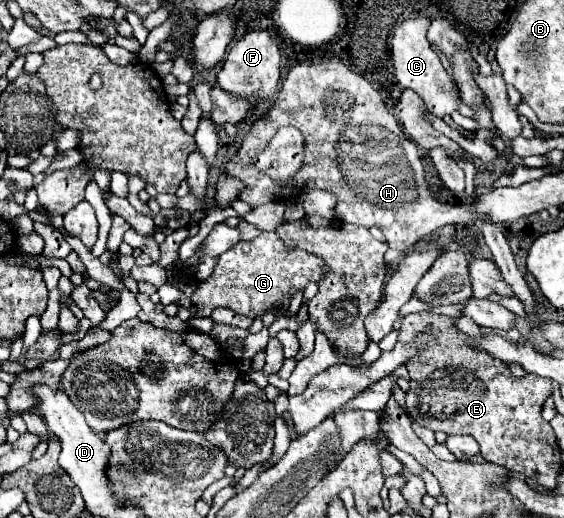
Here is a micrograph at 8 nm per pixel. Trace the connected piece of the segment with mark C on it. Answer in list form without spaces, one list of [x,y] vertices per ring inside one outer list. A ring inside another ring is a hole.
[[[414,18],[414,20],[404,20],[404,24],[400,24],[394,32],[392,38],[392,62],[394,62],[394,72],[398,82],[404,88],[414,90],[426,104],[426,108],[434,114],[434,116],[446,116],[452,114],[454,110],[458,110],[458,94],[456,88],[450,80],[450,76],[446,74],[442,62],[438,60],[436,52],[432,50],[428,38],[426,38],[426,30],[430,26],[430,18]]]

